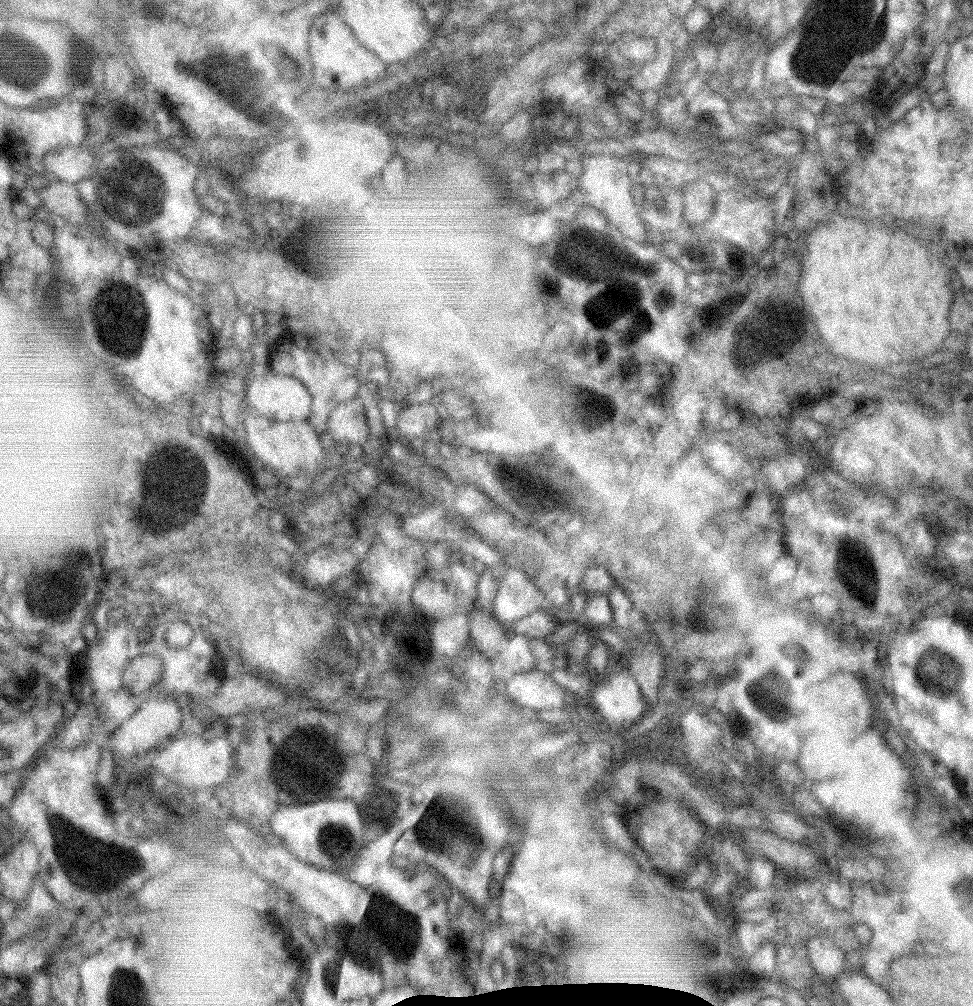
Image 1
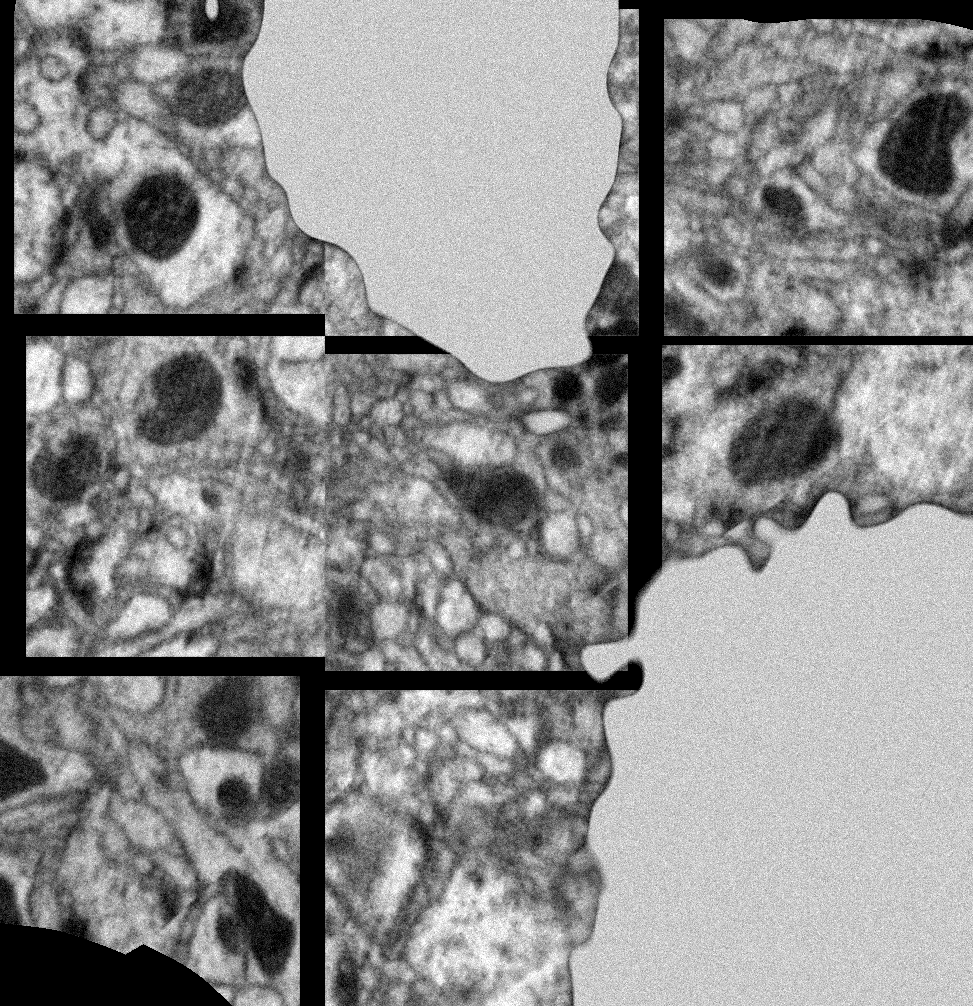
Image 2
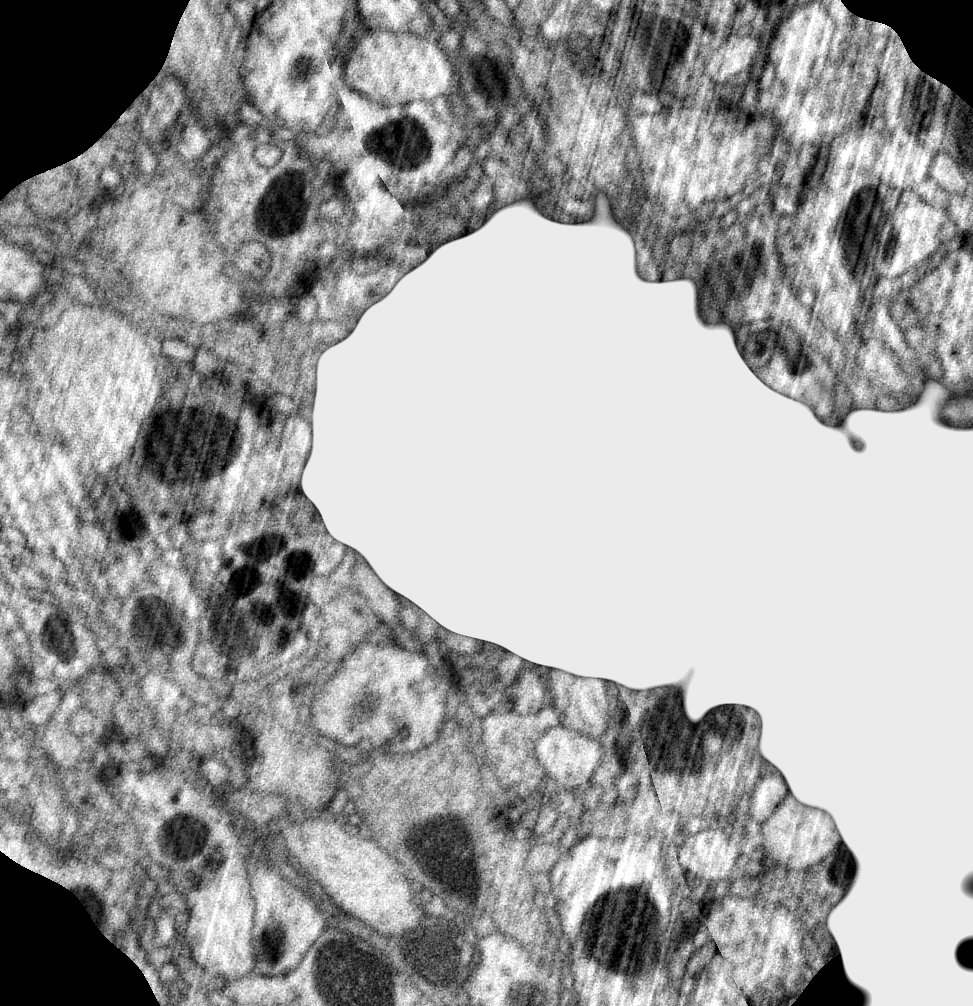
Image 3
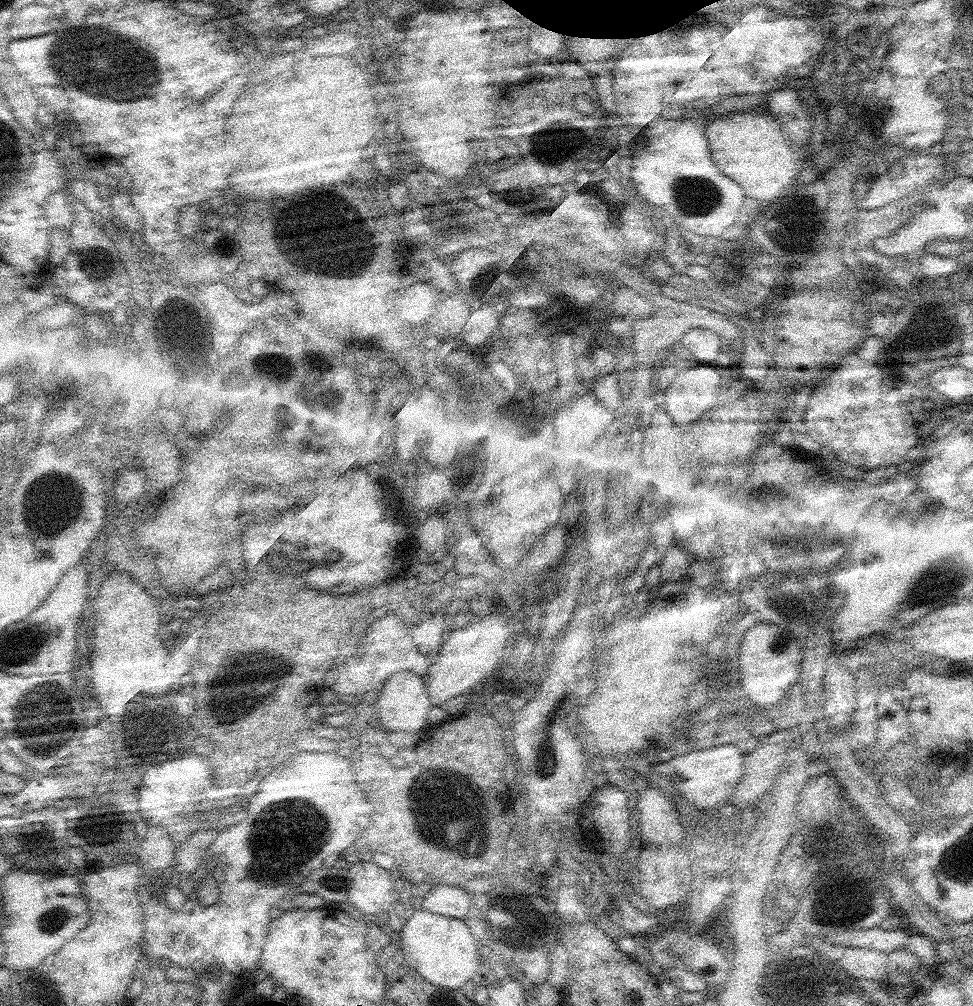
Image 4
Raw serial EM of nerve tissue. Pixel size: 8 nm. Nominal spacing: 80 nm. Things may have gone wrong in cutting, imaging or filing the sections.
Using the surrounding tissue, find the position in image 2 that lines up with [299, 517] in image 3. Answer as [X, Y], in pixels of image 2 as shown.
[592, 433]

